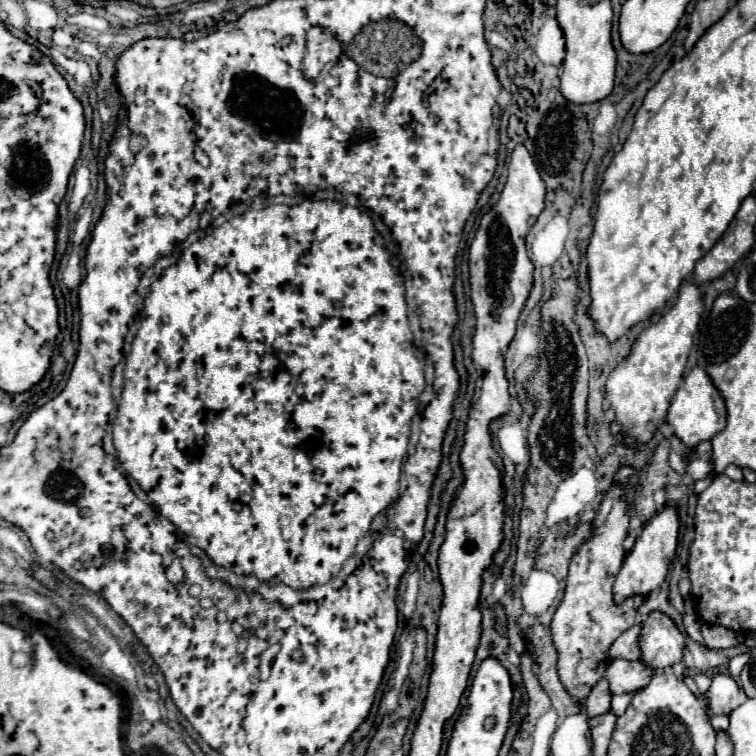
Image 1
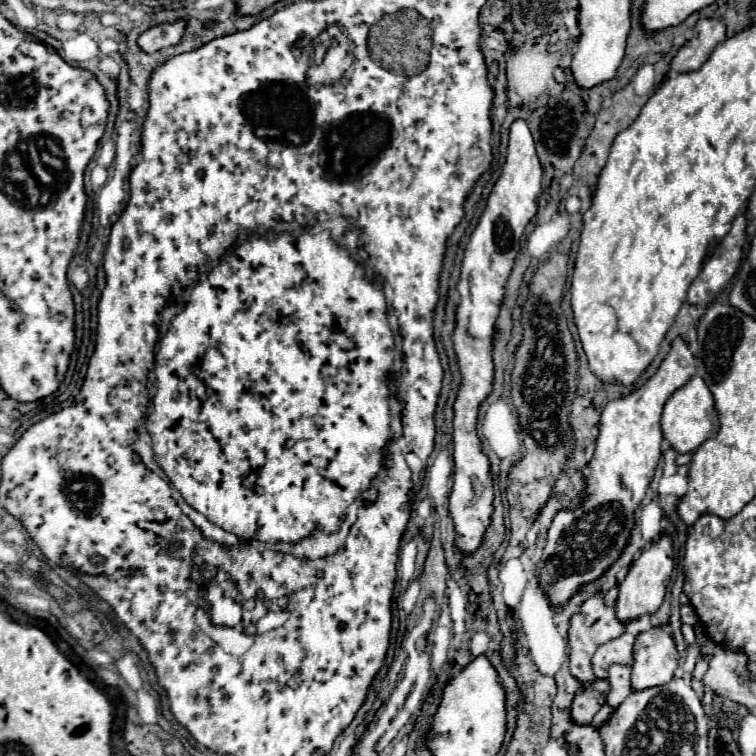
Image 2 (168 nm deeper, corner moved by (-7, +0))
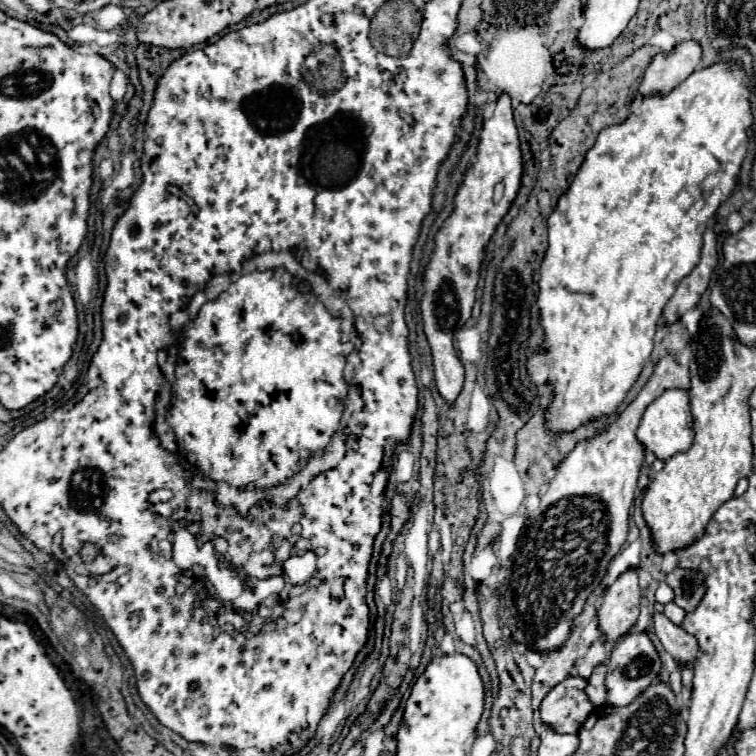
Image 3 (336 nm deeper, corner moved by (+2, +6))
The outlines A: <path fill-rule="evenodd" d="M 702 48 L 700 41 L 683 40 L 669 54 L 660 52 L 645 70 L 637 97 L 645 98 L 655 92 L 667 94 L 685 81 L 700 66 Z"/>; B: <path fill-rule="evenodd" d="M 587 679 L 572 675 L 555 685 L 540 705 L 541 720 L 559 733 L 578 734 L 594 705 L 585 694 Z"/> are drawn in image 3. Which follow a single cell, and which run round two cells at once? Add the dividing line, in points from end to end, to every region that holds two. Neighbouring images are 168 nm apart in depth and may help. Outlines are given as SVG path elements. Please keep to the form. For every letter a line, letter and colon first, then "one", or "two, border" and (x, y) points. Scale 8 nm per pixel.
A: one
B: one

